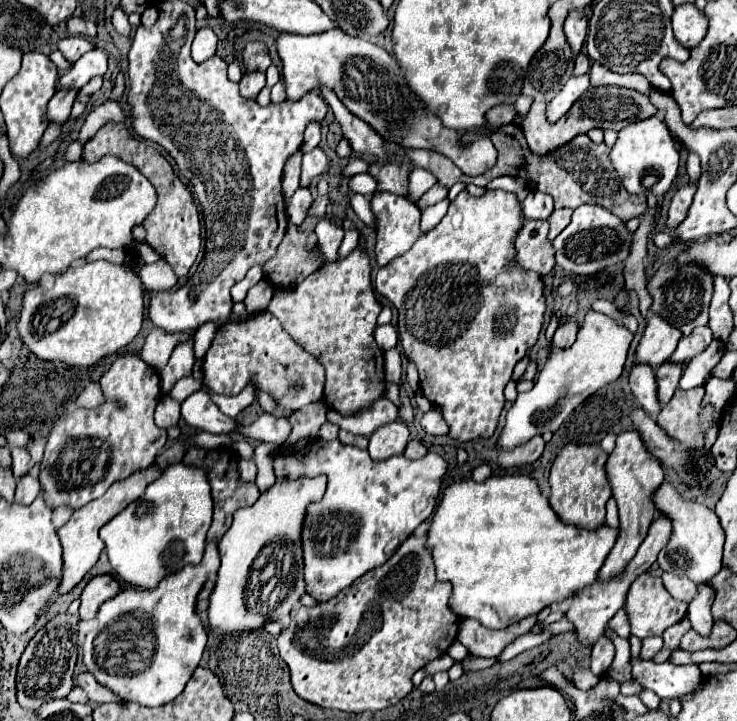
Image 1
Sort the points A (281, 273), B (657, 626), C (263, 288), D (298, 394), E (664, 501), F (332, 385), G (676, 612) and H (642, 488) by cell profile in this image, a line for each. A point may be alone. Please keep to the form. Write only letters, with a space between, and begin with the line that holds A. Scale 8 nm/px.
A
B G
C
D
E
F
H

